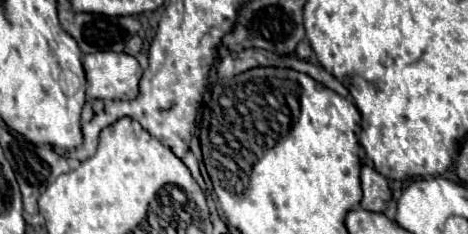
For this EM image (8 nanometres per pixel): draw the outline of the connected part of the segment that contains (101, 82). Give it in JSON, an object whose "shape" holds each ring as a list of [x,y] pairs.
{"shape":[[[98,51],[92,55],[84,55],[82,63],[88,79],[88,97],[102,101],[132,101],[138,97],[142,67],[132,55]]]}

